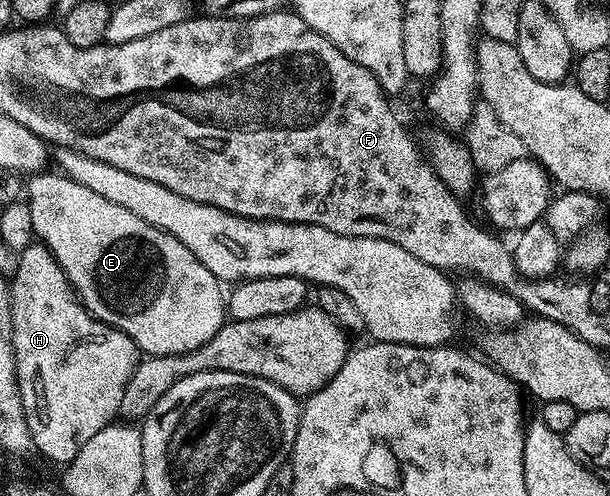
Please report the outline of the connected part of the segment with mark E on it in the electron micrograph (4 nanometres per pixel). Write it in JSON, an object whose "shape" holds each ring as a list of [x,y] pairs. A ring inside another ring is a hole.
{"shape":[[[62,172],[47,173],[32,174],[25,182],[25,201],[33,212],[33,232],[65,272],[80,304],[96,320],[125,332],[147,356],[193,352],[193,348],[201,348],[201,344],[217,336],[229,314],[224,287],[181,240],[153,228],[153,224],[145,224],[141,216],[133,216],[133,212],[105,200],[105,196],[97,196],[97,192],[66,178]]]}

